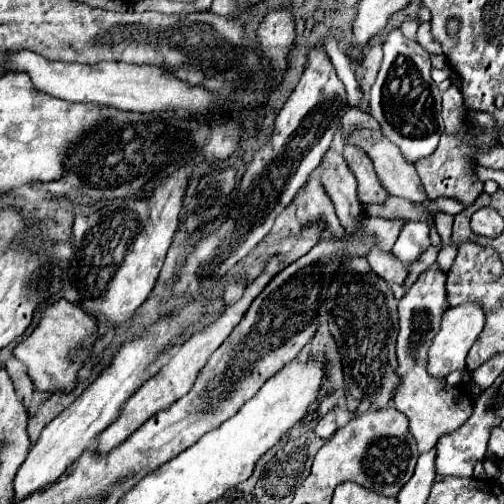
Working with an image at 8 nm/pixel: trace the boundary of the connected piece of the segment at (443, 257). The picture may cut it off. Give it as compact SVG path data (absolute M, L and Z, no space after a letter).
M446 245L440 253L438 253L438 265L444 269L444 271L448 271L450 269L450 265L454 263L454 259L456 259L456 253L458 253L458 249L454 247L454 245Z

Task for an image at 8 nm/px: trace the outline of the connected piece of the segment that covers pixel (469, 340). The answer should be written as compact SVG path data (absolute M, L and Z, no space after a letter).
M464 303L458 307L446 309L442 315L440 331L436 333L436 337L432 339L432 345L428 349L428 373L430 373L430 377L446 377L452 371L462 371L462 381L468 383L470 375L466 371L464 359L466 359L470 347L474 345L476 337L480 335L482 327L484 327L484 313L482 313L480 305Z

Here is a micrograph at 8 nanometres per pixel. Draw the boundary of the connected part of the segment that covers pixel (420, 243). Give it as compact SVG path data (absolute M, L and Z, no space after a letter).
M408 221L404 225L398 241L392 247L392 255L406 267L420 259L420 255L430 247L430 225Z

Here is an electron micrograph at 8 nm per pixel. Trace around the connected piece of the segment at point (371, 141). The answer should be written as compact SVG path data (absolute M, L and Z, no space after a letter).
M354 129L346 135L346 141L354 147L360 147L374 163L374 169L378 173L378 179L382 181L382 187L390 193L390 195L398 195L398 197L404 197L412 203L428 203L428 199L424 199L424 187L420 185L420 177L416 173L416 167L412 163L408 163L400 149L396 145L392 145L384 135L382 131L370 131L370 129Z

